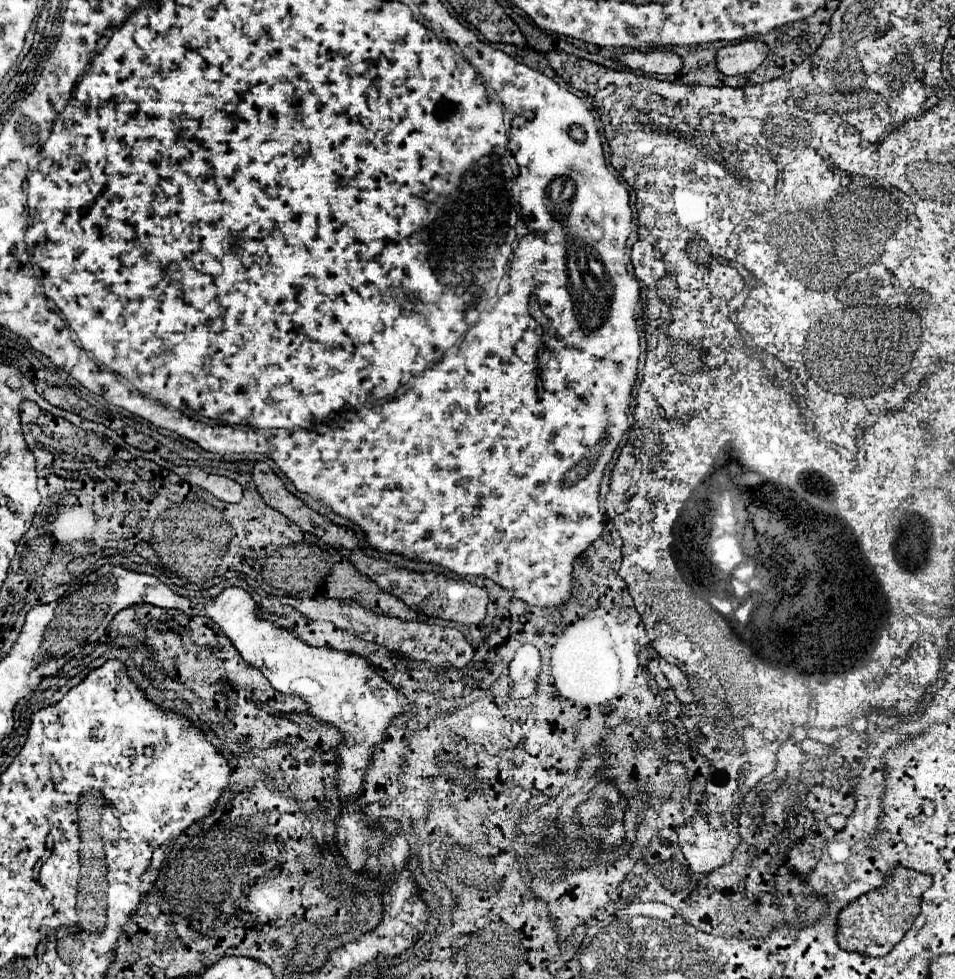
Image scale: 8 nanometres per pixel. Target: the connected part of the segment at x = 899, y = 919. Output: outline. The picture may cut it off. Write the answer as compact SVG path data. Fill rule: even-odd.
M892 870L886 886L860 896L848 904L838 916L838 944L848 952L862 952L868 956L886 956L908 932L920 914L922 894L932 886L932 878L916 870Z

